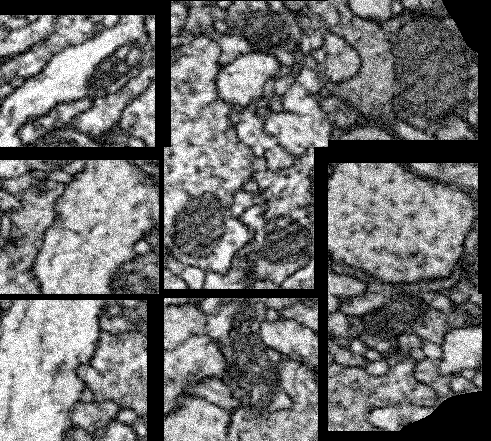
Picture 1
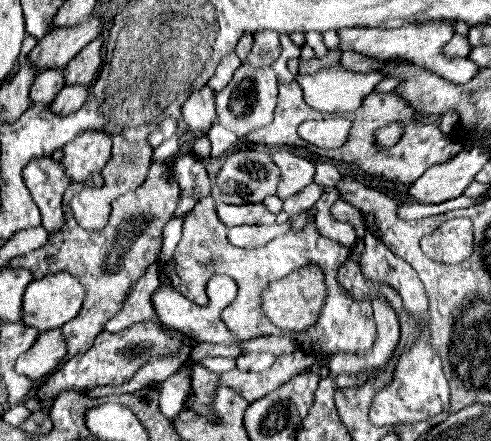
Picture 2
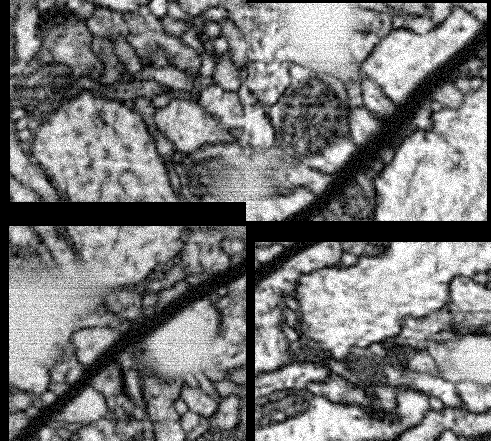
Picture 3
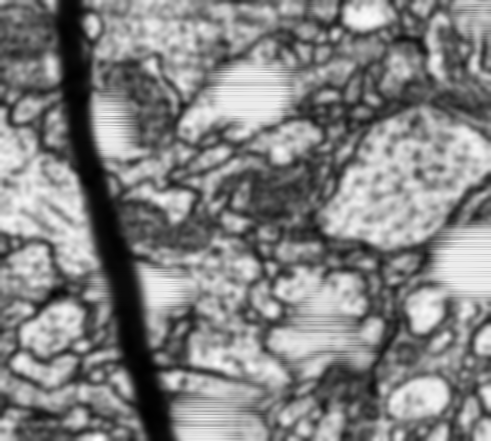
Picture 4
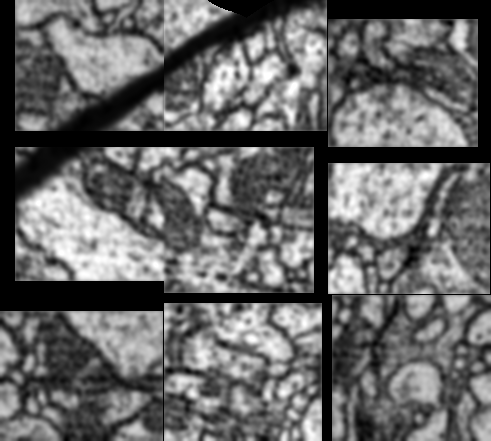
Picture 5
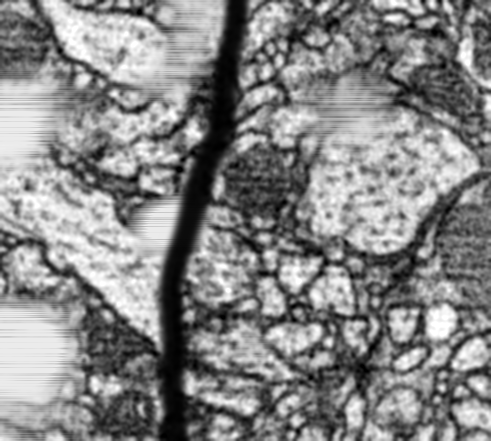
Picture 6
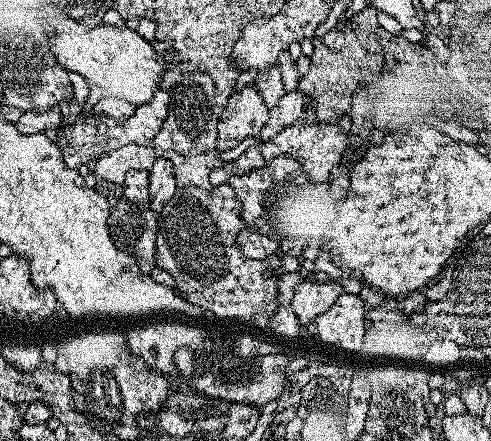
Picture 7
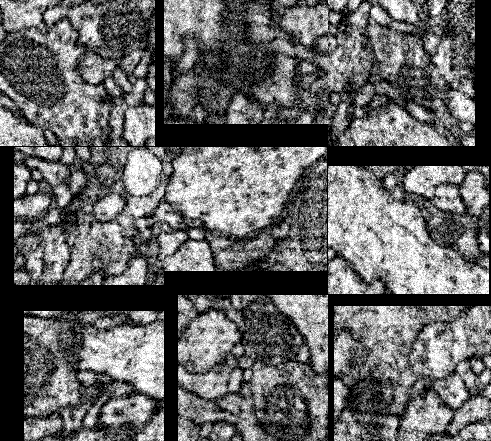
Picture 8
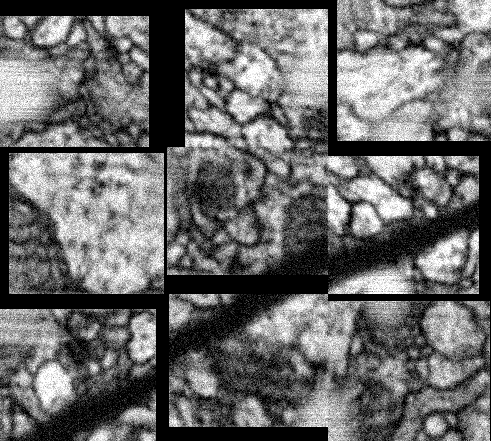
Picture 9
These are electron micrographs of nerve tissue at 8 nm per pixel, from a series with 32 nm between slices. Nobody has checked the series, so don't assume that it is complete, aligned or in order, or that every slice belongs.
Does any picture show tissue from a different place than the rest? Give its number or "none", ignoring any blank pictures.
2

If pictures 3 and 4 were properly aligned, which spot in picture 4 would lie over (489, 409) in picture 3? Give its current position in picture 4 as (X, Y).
(35, 383)

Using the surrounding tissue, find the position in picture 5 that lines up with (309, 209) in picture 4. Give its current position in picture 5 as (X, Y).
(301, 174)

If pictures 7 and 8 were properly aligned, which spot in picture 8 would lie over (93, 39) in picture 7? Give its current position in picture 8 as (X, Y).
(113, 336)

